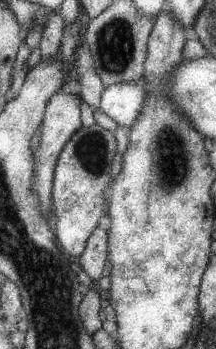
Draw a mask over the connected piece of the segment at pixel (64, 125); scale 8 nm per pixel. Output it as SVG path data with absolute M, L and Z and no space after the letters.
M57 90L46 103L42 122L40 123L42 129L42 137L39 141L39 147L37 151L32 153L33 160L33 179L32 179L32 190L40 201L40 212L48 218L51 210L52 199L51 199L51 188L53 172L57 156L61 153L62 147L69 141L71 135L82 126L80 122L80 103L79 99L75 94L68 94Z

